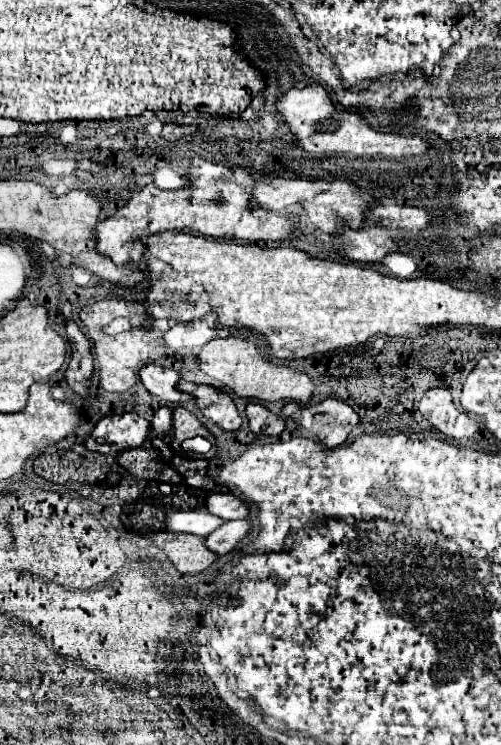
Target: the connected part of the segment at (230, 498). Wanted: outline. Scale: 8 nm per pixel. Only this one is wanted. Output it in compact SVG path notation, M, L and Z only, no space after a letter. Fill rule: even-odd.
M226 492L210 494L206 500L206 508L208 512L212 512L222 520L238 520L248 516L248 506L238 496L226 494Z

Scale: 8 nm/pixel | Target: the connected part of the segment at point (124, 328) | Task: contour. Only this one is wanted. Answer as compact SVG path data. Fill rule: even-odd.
M118 318L118 320L114 320L110 326L104 326L102 330L104 330L104 334L120 334L120 332L128 332L128 330L130 330L130 320Z

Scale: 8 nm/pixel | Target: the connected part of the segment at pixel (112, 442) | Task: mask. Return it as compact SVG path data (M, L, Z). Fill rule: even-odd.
M116 414L116 416L104 416L96 422L90 438L86 438L84 446L94 452L102 454L116 454L126 448L142 446L148 436L148 420L140 418L138 414ZM102 436L108 440L108 444L100 446L96 444L96 438Z

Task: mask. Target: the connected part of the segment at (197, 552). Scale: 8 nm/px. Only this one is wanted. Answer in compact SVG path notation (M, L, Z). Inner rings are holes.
M156 532L152 534L152 544L158 546L182 574L198 574L216 560L216 554L204 546L202 536Z

